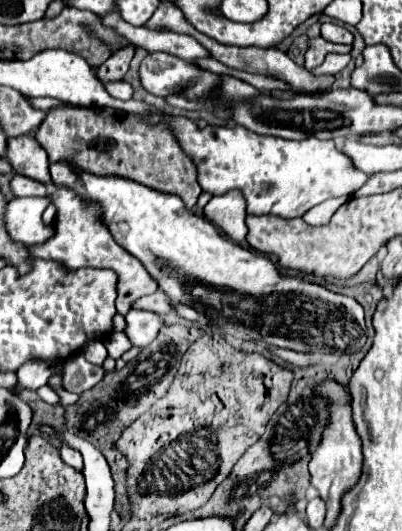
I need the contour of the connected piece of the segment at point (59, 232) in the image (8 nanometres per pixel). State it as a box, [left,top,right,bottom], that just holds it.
[30,186,157,316]

